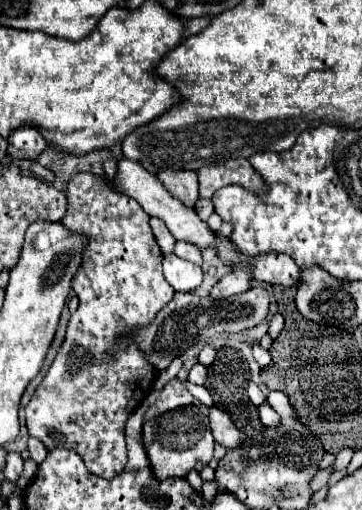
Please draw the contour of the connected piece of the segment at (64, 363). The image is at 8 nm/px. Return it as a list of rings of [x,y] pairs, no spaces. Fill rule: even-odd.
[[[75,173],[67,183],[67,211],[61,219],[61,225],[79,235],[87,233],[89,237],[81,267],[77,269],[77,275],[71,283],[75,295],[79,297],[79,307],[69,319],[65,341],[51,369],[25,407],[27,429],[31,437],[39,439],[47,447],[47,451],[57,447],[75,451],[85,461],[87,469],[93,471],[93,475],[113,479],[113,475],[119,475],[127,463],[125,423],[135,411],[141,395],[151,391],[157,375],[155,369],[147,363],[147,355],[131,339],[137,329],[147,327],[147,323],[155,319],[155,315],[173,299],[175,291],[161,273],[163,255],[149,227],[149,215],[141,211],[141,205],[135,199],[129,199],[121,191],[113,189],[107,179],[93,173]],[[93,345],[99,353],[89,351]]]

